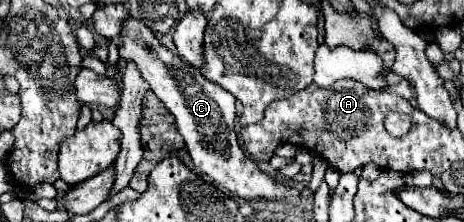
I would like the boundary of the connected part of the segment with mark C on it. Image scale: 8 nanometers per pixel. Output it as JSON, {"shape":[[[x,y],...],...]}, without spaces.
{"shape":[[[127,18],[121,26],[119,36],[119,58],[125,62],[135,62],[141,76],[147,80],[155,96],[165,104],[165,108],[175,116],[177,130],[181,132],[193,164],[215,184],[223,186],[229,194],[239,200],[271,200],[287,206],[299,206],[303,194],[299,188],[281,184],[259,170],[259,166],[247,158],[235,136],[235,96],[225,88],[211,84],[201,76],[197,68],[183,62],[181,56],[173,54],[167,46],[157,40],[157,36],[135,18]]]}

